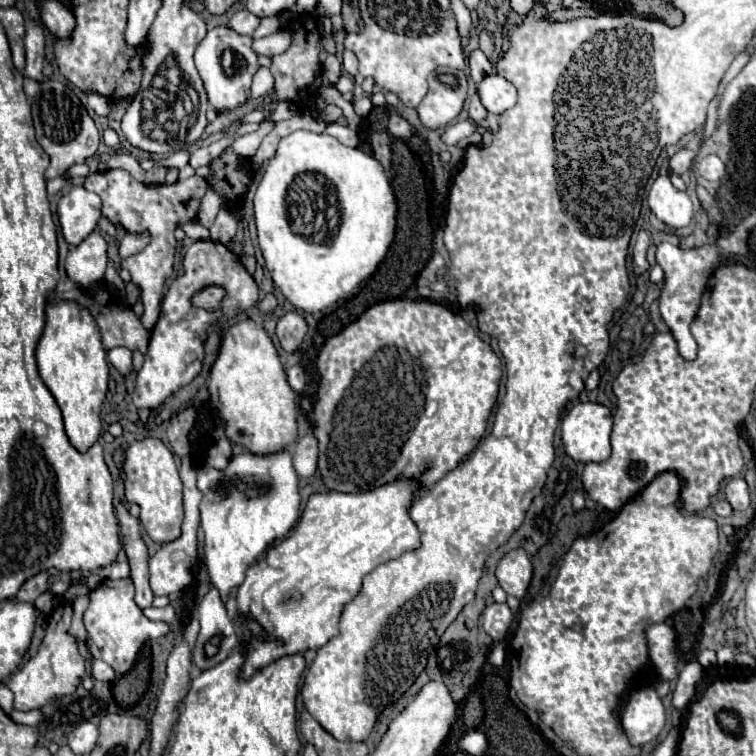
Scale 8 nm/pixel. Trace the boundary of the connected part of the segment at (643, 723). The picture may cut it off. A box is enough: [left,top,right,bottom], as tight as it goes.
[622,687,664,745]

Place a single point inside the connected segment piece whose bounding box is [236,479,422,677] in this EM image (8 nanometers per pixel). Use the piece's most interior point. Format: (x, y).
(298, 591)

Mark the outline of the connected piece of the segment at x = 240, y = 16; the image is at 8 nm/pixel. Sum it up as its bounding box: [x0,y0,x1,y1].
[228,9,260,35]

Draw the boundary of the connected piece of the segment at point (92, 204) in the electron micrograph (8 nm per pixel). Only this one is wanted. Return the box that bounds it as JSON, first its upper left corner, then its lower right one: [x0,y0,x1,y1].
[58,185,102,245]

